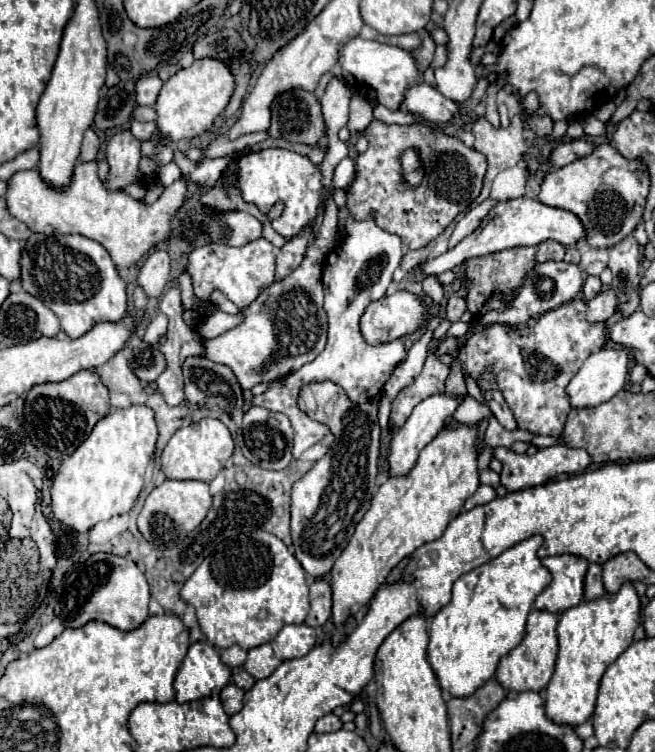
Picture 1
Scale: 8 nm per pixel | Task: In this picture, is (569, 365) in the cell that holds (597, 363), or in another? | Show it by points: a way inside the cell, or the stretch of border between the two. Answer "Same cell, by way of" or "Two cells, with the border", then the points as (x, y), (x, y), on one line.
Two cells, with the border (572, 409), (566, 394), (566, 386), (579, 372), (581, 365), (587, 360), (587, 357), (600, 351), (605, 345)

